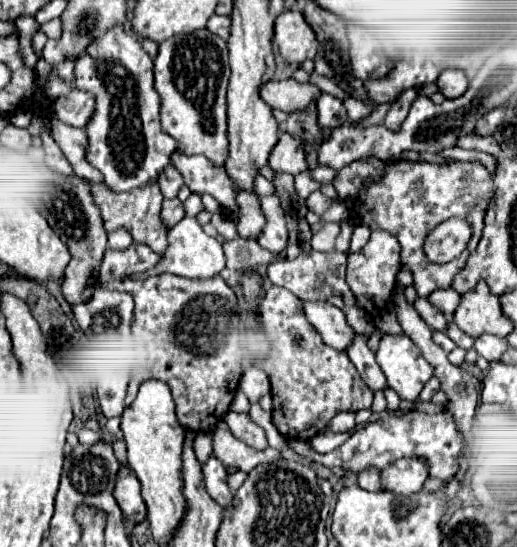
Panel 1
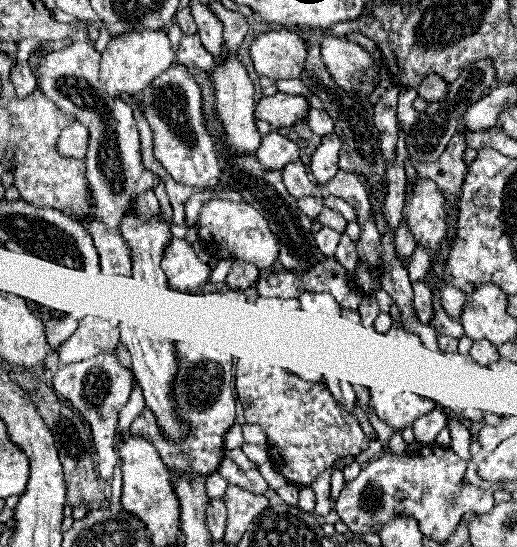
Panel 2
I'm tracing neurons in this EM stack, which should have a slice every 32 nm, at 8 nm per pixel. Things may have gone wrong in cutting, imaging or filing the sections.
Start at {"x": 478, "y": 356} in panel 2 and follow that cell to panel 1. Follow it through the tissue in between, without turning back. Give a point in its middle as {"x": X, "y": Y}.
{"x": 491, "y": 348}

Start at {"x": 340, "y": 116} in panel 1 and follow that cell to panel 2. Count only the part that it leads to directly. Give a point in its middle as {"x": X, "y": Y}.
{"x": 320, "y": 123}

